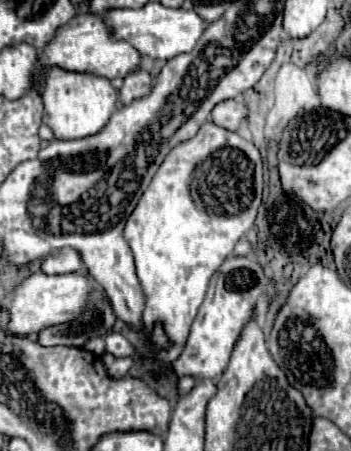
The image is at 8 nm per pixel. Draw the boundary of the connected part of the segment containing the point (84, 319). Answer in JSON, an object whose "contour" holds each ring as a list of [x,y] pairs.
{"contour":[[[97,289],[89,291],[87,305],[81,311],[79,319],[71,323],[61,323],[53,327],[45,327],[37,333],[37,343],[43,347],[83,347],[93,335],[107,335],[113,329],[117,317],[113,313],[111,301]]]}

